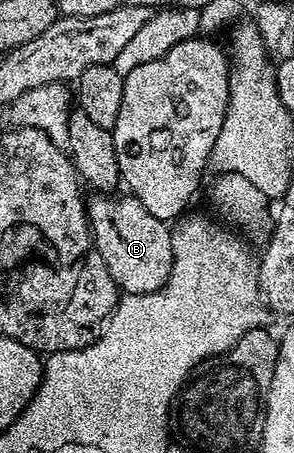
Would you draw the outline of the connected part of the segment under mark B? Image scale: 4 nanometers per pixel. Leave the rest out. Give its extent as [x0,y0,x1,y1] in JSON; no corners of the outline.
[87,196,172,294]

